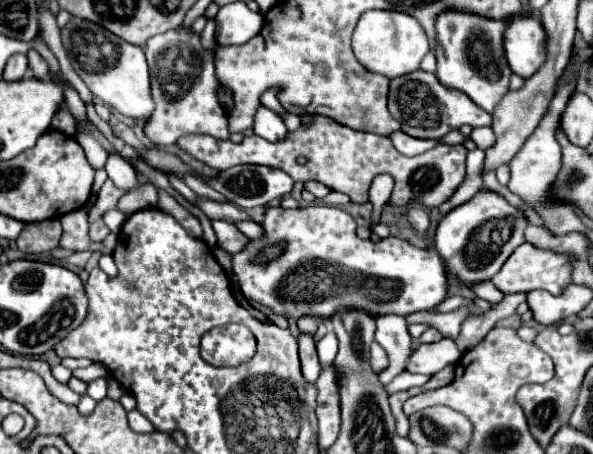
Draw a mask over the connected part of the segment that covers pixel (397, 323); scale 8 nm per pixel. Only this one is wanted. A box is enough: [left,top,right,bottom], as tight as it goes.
[375,314,411,384]

